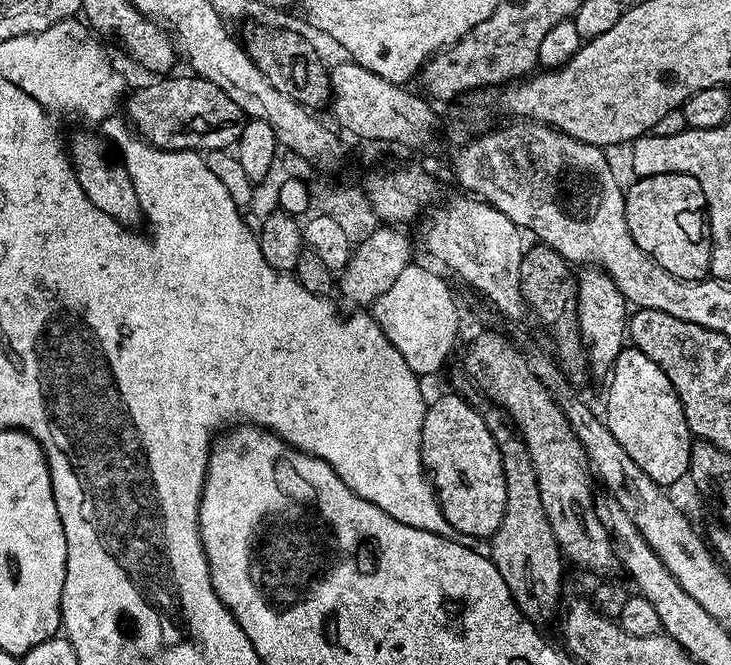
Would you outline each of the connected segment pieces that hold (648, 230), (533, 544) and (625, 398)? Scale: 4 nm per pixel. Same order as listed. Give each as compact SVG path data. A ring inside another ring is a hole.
M654 174L631 181L624 193L624 217L634 242L654 263L680 280L703 280L712 266L712 225L708 223L708 203L698 178L690 174Z
M488 406L483 409L484 421L498 446L498 454L502 458L502 470L506 482L506 510L502 514L502 522L496 533L491 536L492 564L502 574L502 582L510 590L520 613L533 624L544 626L547 620L557 619L562 608L560 591L564 588L564 568L566 569L560 547L554 538L554 530L550 530L550 518L546 518L546 510L542 510L542 494L538 494L538 474L534 474L534 462L530 462L530 450L526 450L526 442L519 432L512 427L512 421L504 415L501 408Z
M625 346L619 352L618 358L610 369L612 378L606 394L606 414L604 421L612 432L612 436L618 440L618 444L624 448L628 456L652 478L653 482L663 488L680 481L688 473L690 450L692 449L692 435L685 420L685 411L682 410L681 400L677 391L663 373L662 368L656 362L646 357L635 346Z

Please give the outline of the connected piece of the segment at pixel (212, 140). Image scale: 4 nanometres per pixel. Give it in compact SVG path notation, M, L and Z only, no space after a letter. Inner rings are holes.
M164 76L127 95L124 114L133 129L156 148L182 149L185 152L220 152L239 142L246 117L237 103L202 76Z

